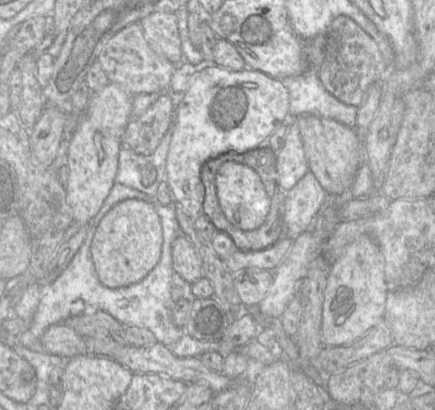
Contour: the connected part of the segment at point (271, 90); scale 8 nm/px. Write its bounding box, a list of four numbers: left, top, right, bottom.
[165,64,289,219]

